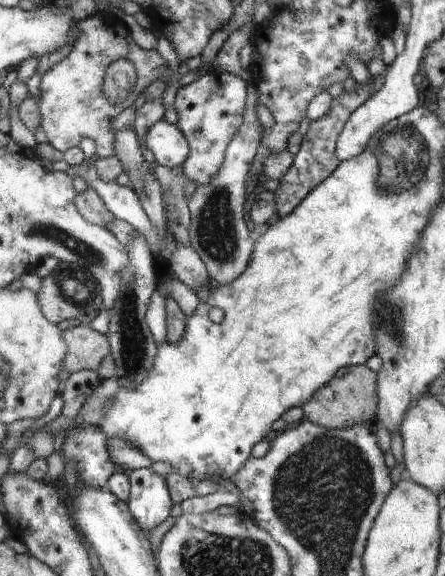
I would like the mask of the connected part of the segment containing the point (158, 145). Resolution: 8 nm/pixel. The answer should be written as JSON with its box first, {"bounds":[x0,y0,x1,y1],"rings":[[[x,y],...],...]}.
{"bounds":[147,120,188,168],"rings":[[[164,120],[149,128],[147,148],[152,150],[157,165],[178,168],[188,158],[188,141],[182,131]]]}

